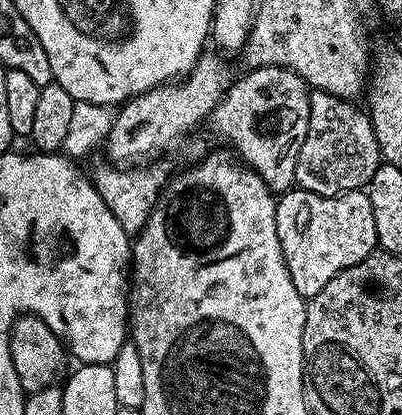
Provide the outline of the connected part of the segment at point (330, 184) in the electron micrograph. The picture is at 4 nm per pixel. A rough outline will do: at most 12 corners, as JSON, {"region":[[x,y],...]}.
{"region":[[311,91],[302,190],[366,188],[381,156],[371,116]]}

